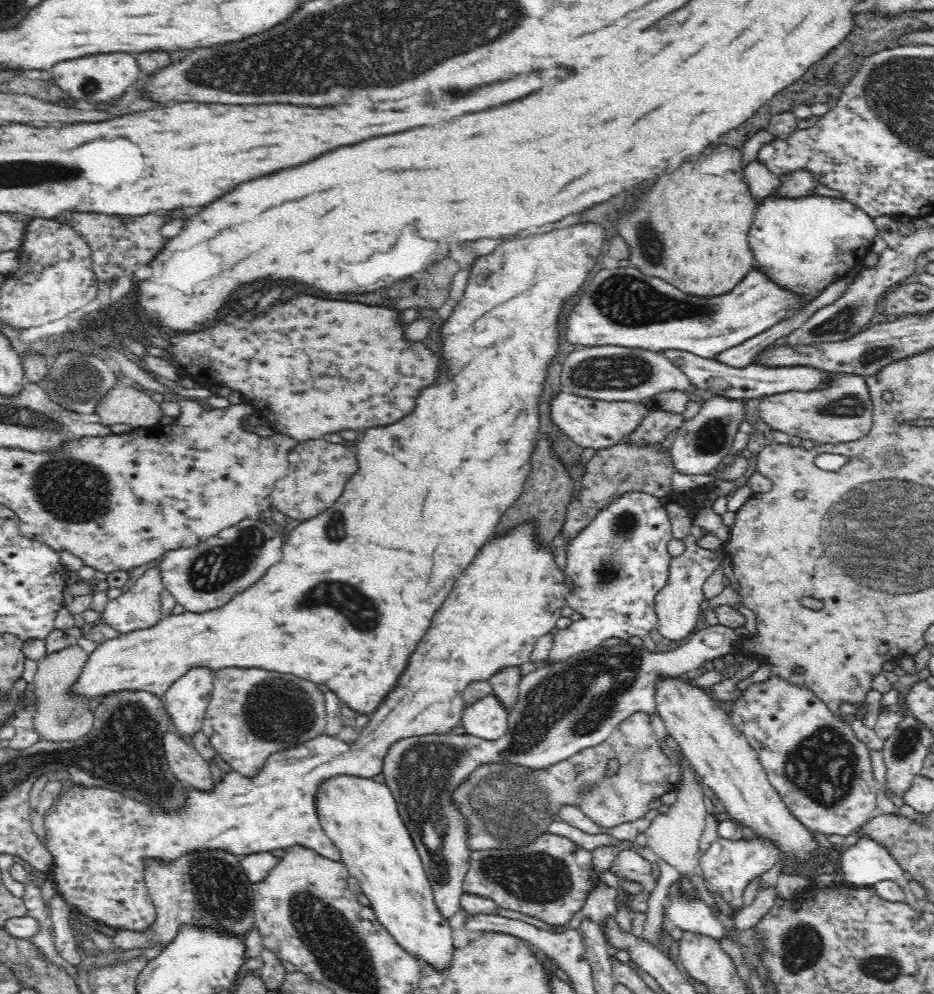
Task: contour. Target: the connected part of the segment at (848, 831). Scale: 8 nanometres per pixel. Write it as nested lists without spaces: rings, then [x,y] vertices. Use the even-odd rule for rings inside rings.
[[[779,676],[766,682],[751,683],[742,698],[734,700],[733,725],[748,739],[758,753],[770,784],[782,796],[790,812],[809,830],[838,836],[866,836],[863,826],[876,816],[880,785],[874,777],[870,750],[862,743],[850,724],[834,715],[810,689],[796,687]]]

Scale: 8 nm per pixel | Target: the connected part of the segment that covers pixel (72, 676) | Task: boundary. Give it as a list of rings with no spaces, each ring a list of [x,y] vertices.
[[[73,645],[59,652],[47,654],[38,661],[37,679],[34,684],[30,684],[28,691],[42,702],[32,716],[36,731],[43,734],[46,741],[68,742],[92,732],[95,718],[89,709],[90,704],[72,697],[72,688],[88,662],[88,657],[89,653],[81,646]]]

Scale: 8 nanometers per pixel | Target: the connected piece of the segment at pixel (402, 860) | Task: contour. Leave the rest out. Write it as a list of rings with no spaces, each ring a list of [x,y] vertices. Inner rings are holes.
[[[339,774],[330,777],[317,788],[315,810],[323,831],[337,847],[343,865],[352,877],[360,881],[362,892],[372,902],[378,920],[388,928],[390,934],[394,934],[400,947],[415,958],[422,958],[424,962],[436,966],[438,970],[447,969],[454,949],[458,947],[453,938],[453,929],[437,908],[421,856],[402,816],[398,816],[398,808],[394,808],[394,796],[390,796],[390,792],[390,788],[386,788],[384,783],[373,779]]]

